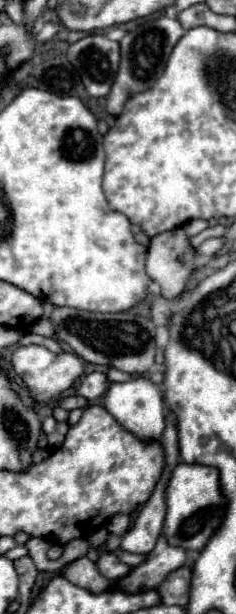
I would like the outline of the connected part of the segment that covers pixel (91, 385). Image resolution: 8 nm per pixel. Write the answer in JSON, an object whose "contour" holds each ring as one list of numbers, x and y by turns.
{"contour":[[93,372,93,374,83,376,75,394,83,396,87,400,93,400,93,398,99,398,105,392,105,388,107,388,107,376,101,372]]}

